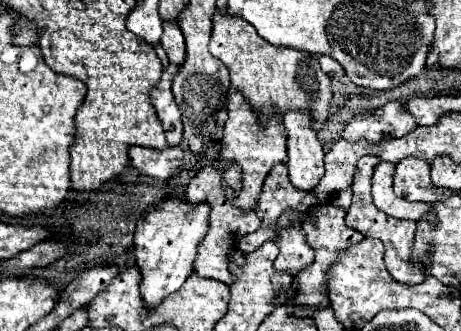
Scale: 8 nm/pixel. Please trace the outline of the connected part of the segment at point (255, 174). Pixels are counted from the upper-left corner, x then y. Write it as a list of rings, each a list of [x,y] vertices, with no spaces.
[[[240,92],[232,94],[230,102],[228,102],[228,120],[224,124],[224,138],[222,138],[222,154],[220,154],[220,162],[218,168],[220,172],[224,172],[228,166],[236,164],[242,168],[242,188],[236,192],[232,190],[228,184],[224,184],[224,192],[226,198],[240,210],[250,212],[258,206],[258,194],[262,190],[262,184],[268,176],[268,172],[286,160],[286,130],[284,124],[276,122],[274,118],[266,122],[268,126],[260,126],[256,114],[252,112],[252,108],[248,106],[248,102],[244,100],[244,96]]]

